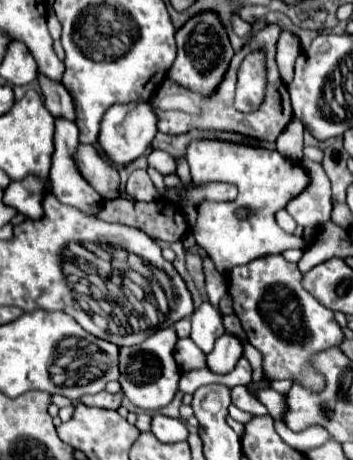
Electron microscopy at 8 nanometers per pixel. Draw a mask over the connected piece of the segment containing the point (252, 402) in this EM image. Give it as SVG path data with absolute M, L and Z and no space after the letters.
M238 385L238 387L232 389L232 403L234 403L238 409L250 413L250 415L264 415L264 413L268 413L266 407L264 407L256 397L252 397L252 395L248 393L248 389L242 387L242 385Z

